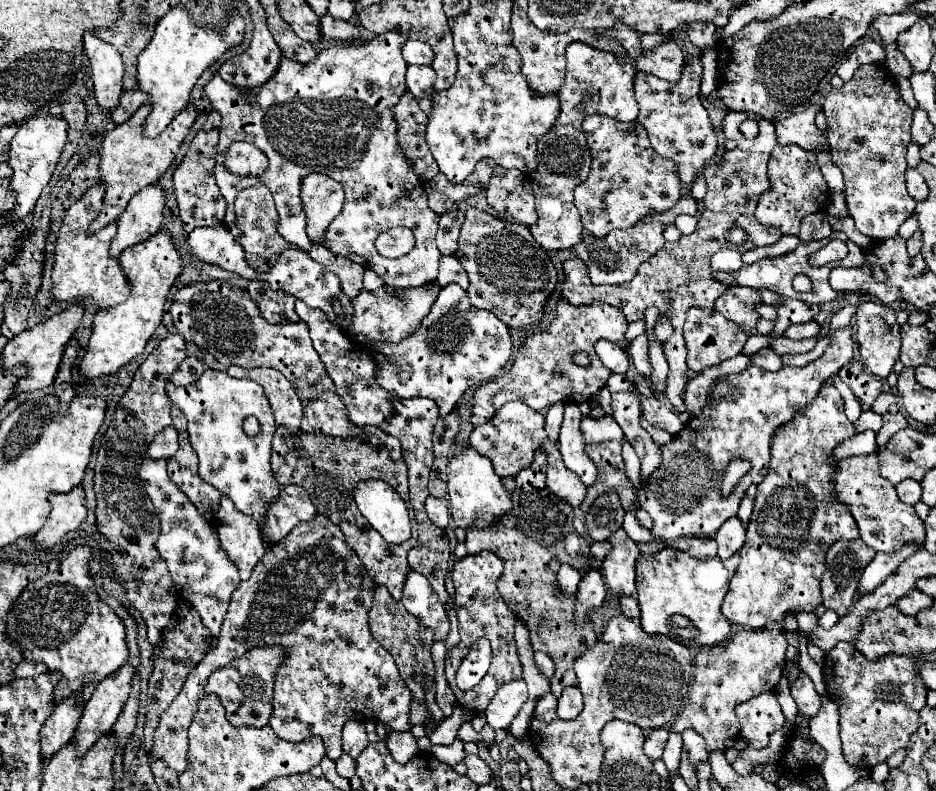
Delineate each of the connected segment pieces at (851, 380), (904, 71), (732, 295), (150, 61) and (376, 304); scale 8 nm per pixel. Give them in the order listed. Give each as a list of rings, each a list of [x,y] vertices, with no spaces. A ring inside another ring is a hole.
[[[858,360],[848,362],[848,364],[840,370],[840,378],[852,388],[854,396],[856,396],[862,404],[874,402],[874,400],[882,394],[882,382],[880,382],[876,376],[872,376],[870,372],[866,372],[866,368],[864,368]]]
[[[890,44],[886,50],[886,66],[892,74],[898,74],[902,78],[910,78],[910,62],[904,58],[904,54],[898,50],[896,44]]]
[[[728,288],[724,294],[718,296],[714,310],[718,310],[722,316],[738,324],[746,334],[758,334],[756,332],[756,322],[760,314],[756,312],[756,306],[762,304],[762,296],[758,290],[752,288]]]
[[[172,8],[164,18],[158,20],[156,24],[156,30],[154,30],[154,36],[150,40],[150,44],[144,48],[144,52],[138,56],[138,86],[150,94],[150,104],[154,106],[152,114],[148,116],[146,120],[146,126],[144,126],[144,132],[146,136],[158,136],[170,122],[174,116],[178,116],[186,106],[188,106],[188,100],[190,100],[190,92],[196,84],[196,80],[200,78],[200,74],[210,68],[226,50],[242,44],[244,40],[244,20],[242,20],[242,14],[236,10],[236,8],[224,8],[226,10],[226,22],[222,28],[208,28],[208,26],[196,26],[192,20],[190,20],[190,12],[184,10],[184,8]]]
[[[366,269],[363,277],[363,288],[360,296],[356,296],[352,300],[352,308],[354,308],[354,316],[350,326],[344,330],[346,334],[357,338],[361,336],[363,341],[370,342],[402,342],[404,338],[408,338],[410,334],[414,334],[420,328],[422,318],[430,312],[440,286],[436,282],[432,282],[432,290],[426,290],[426,286],[420,288],[388,288],[383,286],[384,281],[374,272],[374,270]]]

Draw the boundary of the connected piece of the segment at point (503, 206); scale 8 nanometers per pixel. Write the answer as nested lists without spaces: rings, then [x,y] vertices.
[[[496,166],[494,176],[486,190],[488,204],[500,218],[512,218],[514,222],[534,226],[538,216],[534,210],[532,184],[524,172]]]

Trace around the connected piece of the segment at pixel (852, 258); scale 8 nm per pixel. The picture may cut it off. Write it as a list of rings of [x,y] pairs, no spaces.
[[[846,240],[846,246],[848,246],[848,256],[846,256],[844,260],[836,262],[836,264],[840,264],[840,266],[856,266],[856,264],[862,264],[862,262],[864,262],[862,248],[858,248],[856,244],[852,244],[852,242],[848,242],[848,240]]]

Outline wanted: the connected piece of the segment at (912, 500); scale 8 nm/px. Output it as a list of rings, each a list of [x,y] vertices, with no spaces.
[[[904,480],[896,486],[896,494],[902,502],[914,506],[916,502],[920,502],[920,482],[916,480]]]

